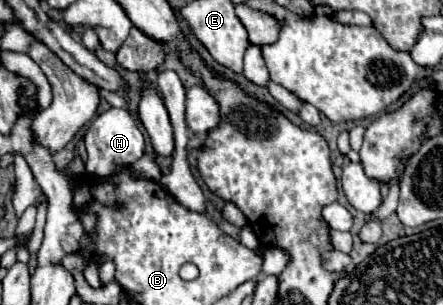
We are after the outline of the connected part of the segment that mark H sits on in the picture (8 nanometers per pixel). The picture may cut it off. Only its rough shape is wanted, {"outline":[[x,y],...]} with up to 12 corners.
{"outline":[[125,108],[99,114],[85,132],[85,172],[111,178],[145,154]]}

